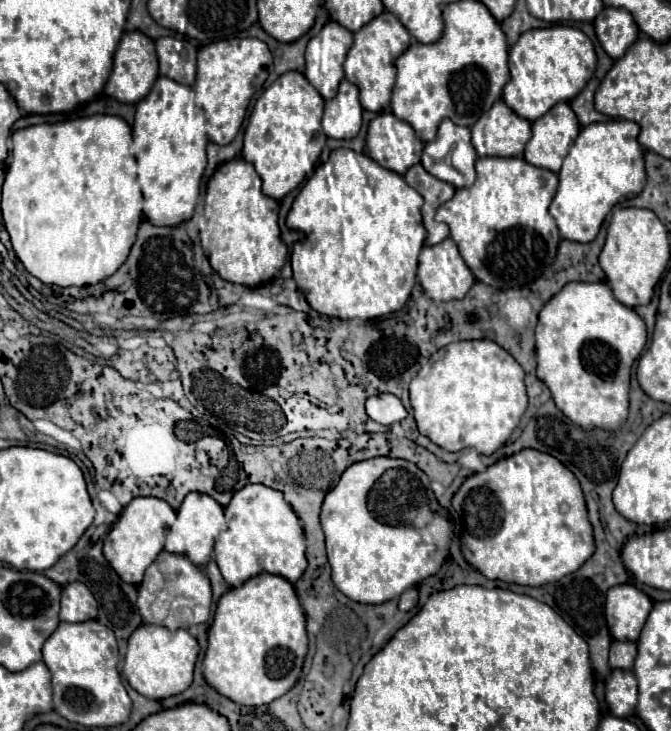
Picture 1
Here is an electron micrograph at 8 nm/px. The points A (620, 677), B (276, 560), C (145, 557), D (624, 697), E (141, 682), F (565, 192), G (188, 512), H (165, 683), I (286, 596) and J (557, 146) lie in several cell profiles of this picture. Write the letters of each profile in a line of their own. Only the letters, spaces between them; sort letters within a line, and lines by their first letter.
A D
B
C
E H
F
G
I
J

